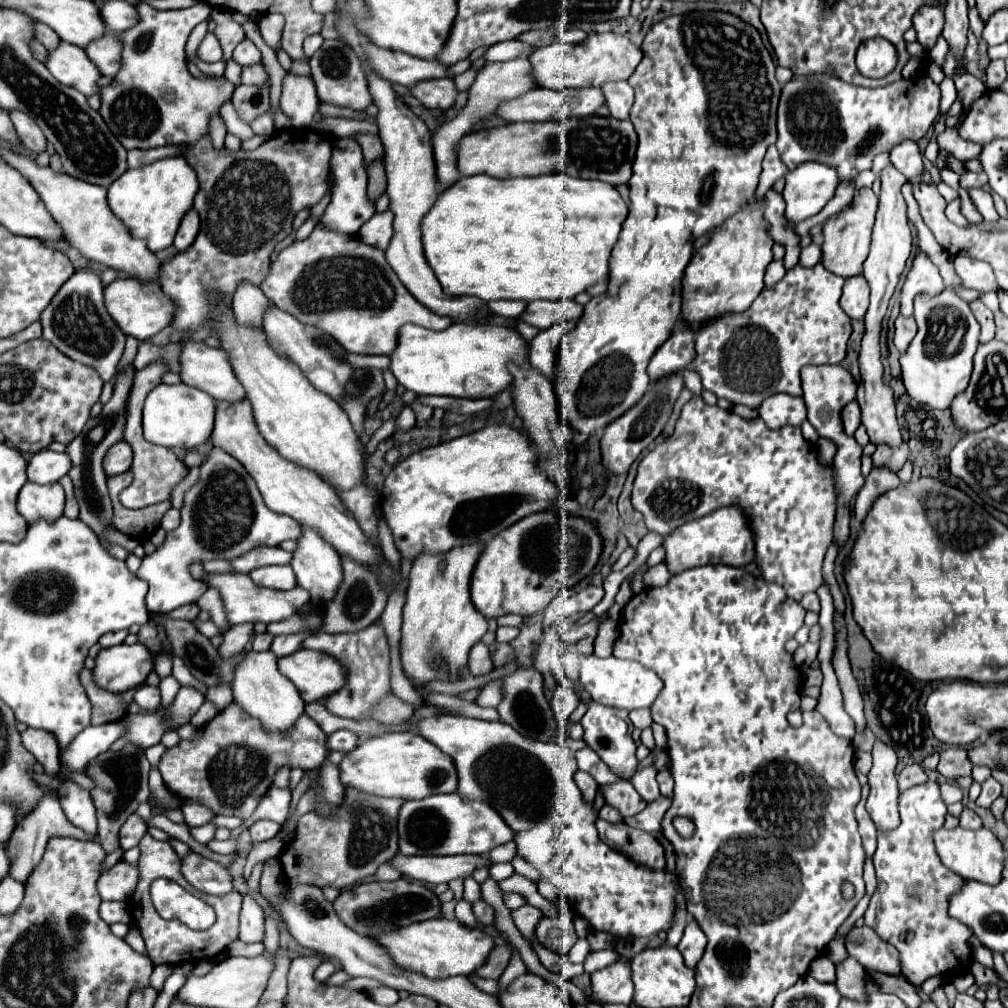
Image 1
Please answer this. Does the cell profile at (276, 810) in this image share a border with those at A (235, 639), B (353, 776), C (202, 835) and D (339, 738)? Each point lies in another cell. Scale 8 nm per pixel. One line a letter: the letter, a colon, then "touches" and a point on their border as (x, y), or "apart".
A: apart
B: apart
C: apart
D: apart

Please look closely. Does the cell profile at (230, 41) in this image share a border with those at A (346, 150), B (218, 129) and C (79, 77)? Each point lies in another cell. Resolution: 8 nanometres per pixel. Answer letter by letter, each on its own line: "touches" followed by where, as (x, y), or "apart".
A: apart
B: apart
C: apart

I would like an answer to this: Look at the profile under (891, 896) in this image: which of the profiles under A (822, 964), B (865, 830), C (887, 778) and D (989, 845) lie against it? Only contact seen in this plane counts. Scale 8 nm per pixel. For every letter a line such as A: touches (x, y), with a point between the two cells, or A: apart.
A: apart
B: touches (876, 844)
C: touches (898, 813)
D: touches (940, 858)

